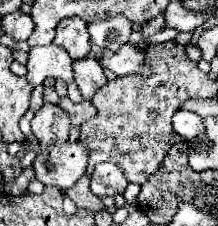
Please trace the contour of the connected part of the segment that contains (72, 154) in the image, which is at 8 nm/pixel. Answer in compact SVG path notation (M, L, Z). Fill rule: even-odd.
M65 142L65 144L53 144L43 148L41 154L37 154L33 168L37 174L37 180L43 186L55 186L59 190L69 190L83 174L87 166L87 148L83 148L81 142Z

